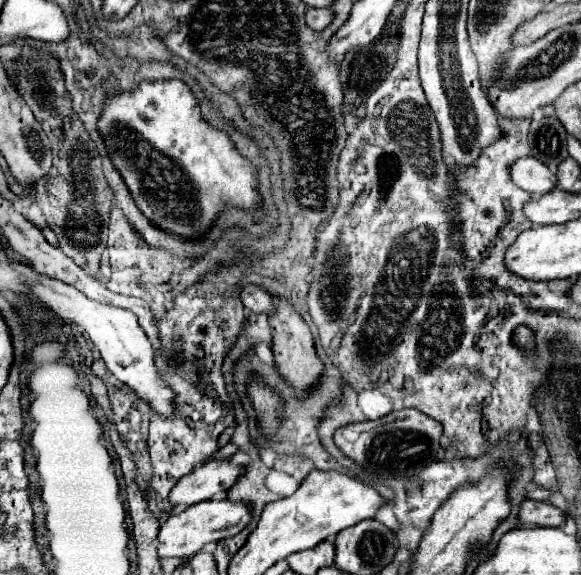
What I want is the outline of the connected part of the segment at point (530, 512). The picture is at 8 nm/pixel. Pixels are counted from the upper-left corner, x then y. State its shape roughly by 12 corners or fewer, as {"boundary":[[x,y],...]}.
{"boundary":[[524,500],[522,526],[562,526],[564,514],[550,502]]}

